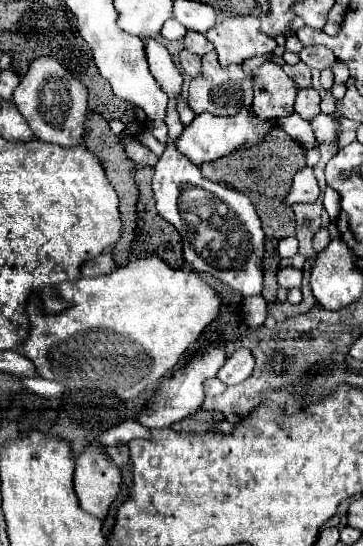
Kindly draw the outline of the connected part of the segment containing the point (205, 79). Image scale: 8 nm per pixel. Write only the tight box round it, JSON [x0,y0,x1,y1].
[187,53,251,113]

